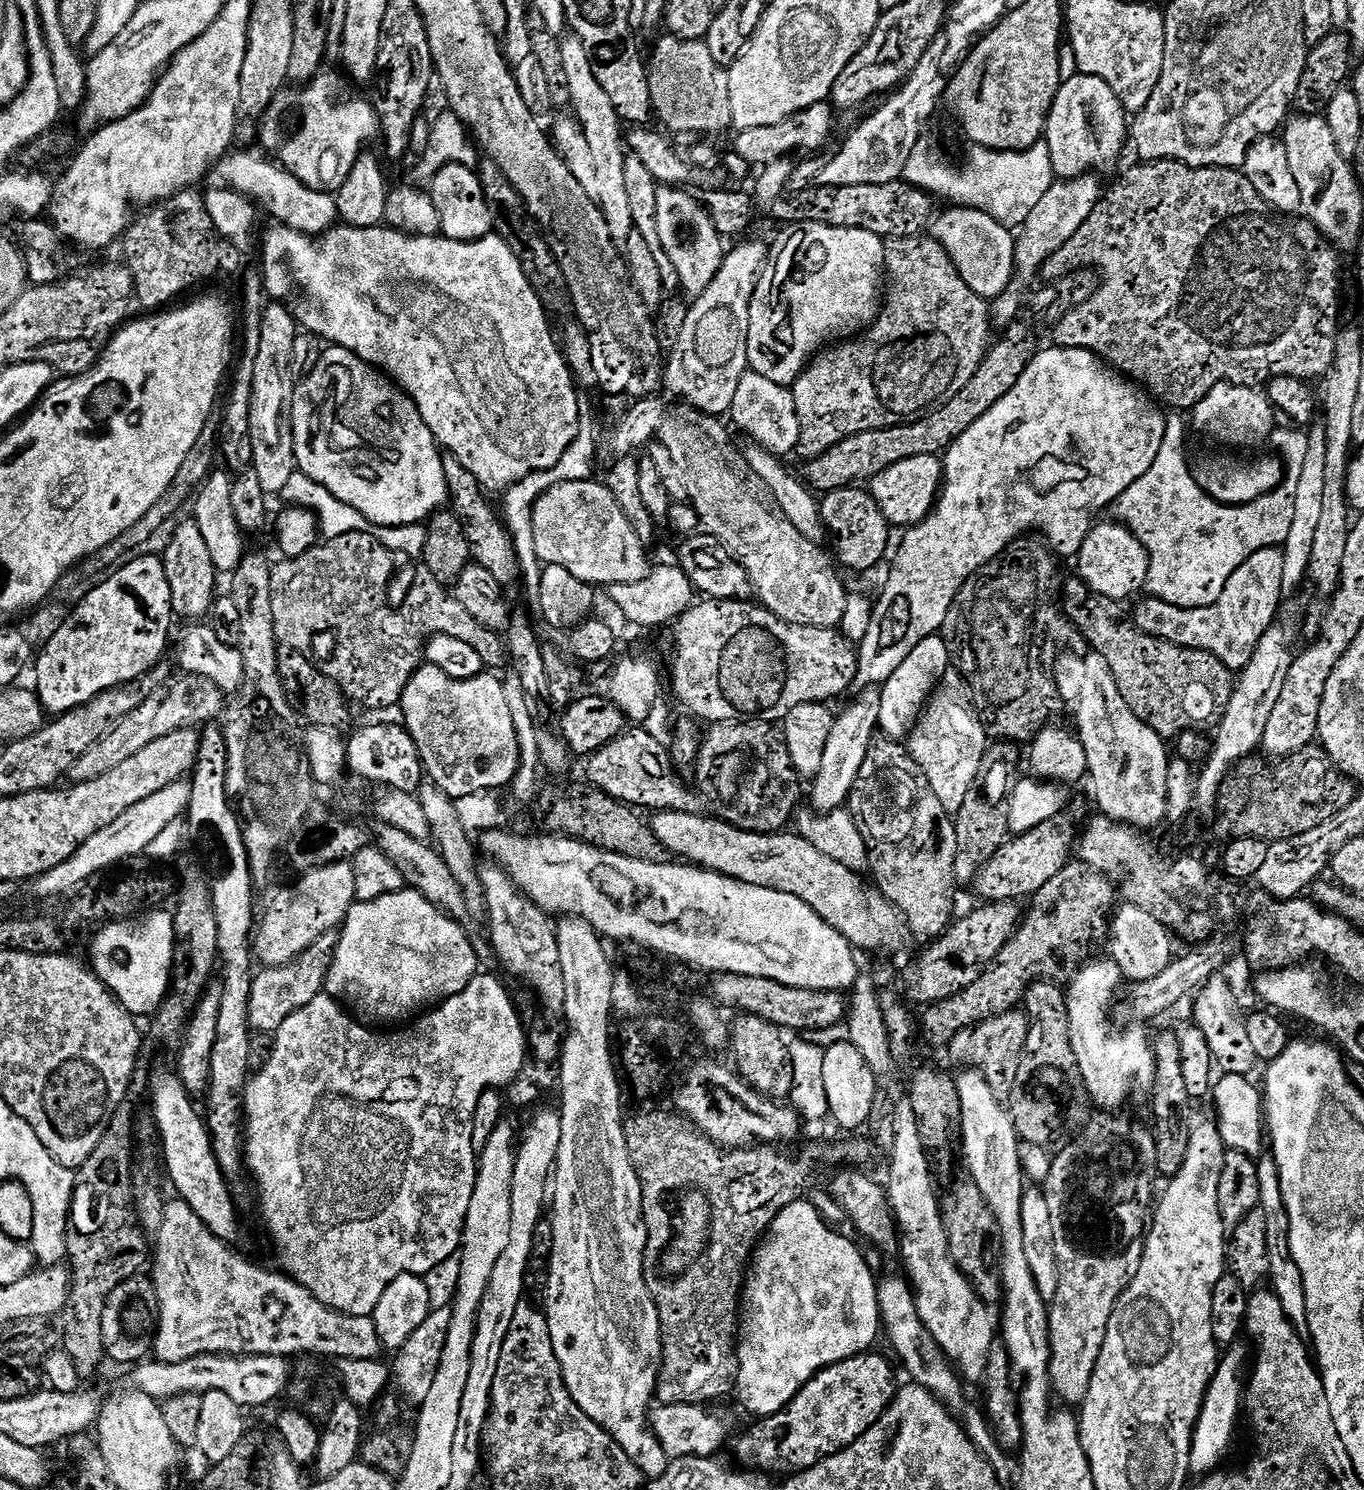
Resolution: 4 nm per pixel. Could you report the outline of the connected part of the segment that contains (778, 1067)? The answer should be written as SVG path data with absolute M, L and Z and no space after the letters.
M740 1014L740 1015L737 1015L737 1017L738 1017L737 1020L735 1021L733 1019L730 1024L730 1048L731 1048L731 1051L733 1050L736 1051L737 1065L735 1064L735 1067L738 1069L739 1075L743 1076L744 1080L747 1081L747 1083L751 1085L752 1088L760 1092L761 1095L767 1096L771 1098L773 1101L776 1101L776 1102L783 1101L783 1100L780 1100L783 1098L783 1096L784 1096L784 1099L791 1097L792 1087L794 1086L794 1066L791 1065L790 1050L788 1049L789 1041L786 1039L786 1037L784 1038L785 1033L782 1031L780 1025L771 1024L771 1022L768 1021L766 1018L762 1016L756 1016L753 1014Z

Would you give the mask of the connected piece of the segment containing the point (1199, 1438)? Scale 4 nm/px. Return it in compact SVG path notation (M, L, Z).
M1232 1346L1223 1353L1222 1359L1217 1363L1216 1372L1204 1396L1204 1405L1196 1423L1196 1432L1192 1436L1192 1449L1190 1450L1190 1469L1196 1474L1207 1474L1217 1467L1216 1464L1224 1456L1224 1451L1232 1444L1232 1435L1236 1432L1236 1419L1242 1416L1242 1376L1240 1371L1244 1368L1244 1352L1240 1346Z

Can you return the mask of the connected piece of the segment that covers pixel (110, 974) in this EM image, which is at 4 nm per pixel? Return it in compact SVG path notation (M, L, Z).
M147 912L143 913L145 916L141 920L121 918L105 923L91 937L91 967L104 984L119 996L124 1007L140 1018L147 1012L159 1013L168 999L173 987L171 984L174 984L172 959L176 956L176 940L178 944L178 927L173 913Z

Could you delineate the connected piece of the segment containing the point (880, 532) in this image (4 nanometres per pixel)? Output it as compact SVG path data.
M849 486L833 487L819 501L820 519L823 527L832 531L836 539L836 546L840 550L839 559L849 564L852 568L864 572L872 568L884 556L888 548L888 531L890 525L884 517L884 511L876 503L871 491L860 488L848 488Z

